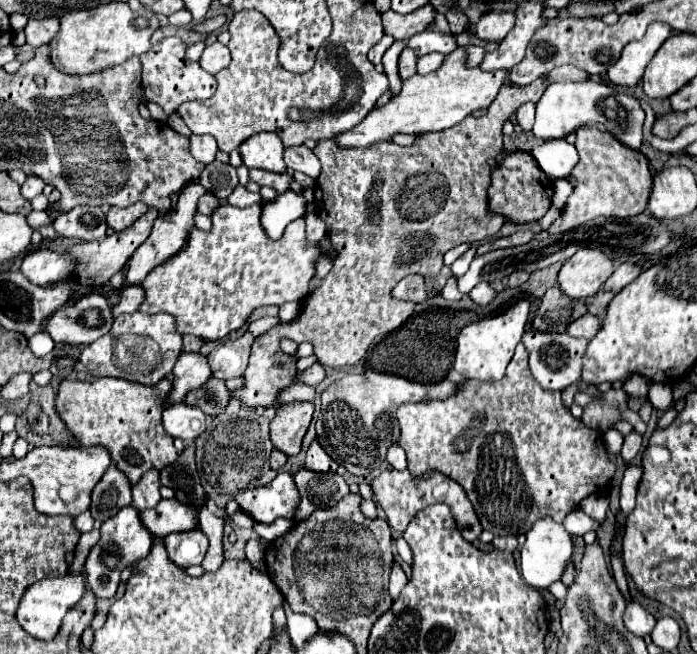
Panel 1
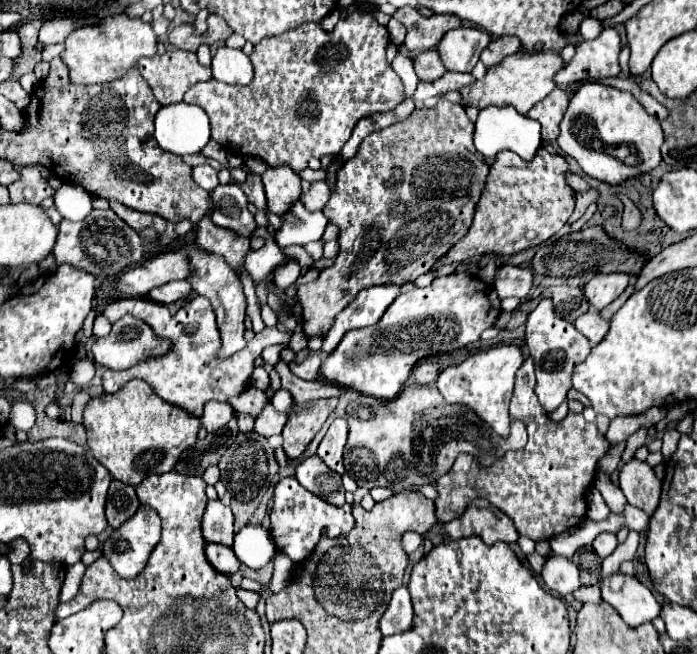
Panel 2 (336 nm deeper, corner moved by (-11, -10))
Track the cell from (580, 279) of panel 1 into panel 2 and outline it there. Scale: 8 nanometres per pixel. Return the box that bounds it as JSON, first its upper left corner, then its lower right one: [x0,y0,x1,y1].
[584,272,630,310]

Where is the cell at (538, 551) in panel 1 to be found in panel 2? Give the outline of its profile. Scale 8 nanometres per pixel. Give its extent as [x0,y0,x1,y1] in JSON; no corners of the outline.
[540,554,580,596]

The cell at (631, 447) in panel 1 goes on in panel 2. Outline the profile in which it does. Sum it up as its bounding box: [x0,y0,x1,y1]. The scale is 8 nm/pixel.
[620,458,660,516]

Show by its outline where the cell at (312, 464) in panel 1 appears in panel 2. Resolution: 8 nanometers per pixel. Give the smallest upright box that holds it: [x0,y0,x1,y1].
[318,418,348,474]

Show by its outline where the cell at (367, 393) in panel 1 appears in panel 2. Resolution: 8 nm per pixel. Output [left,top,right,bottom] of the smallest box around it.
[344,386,526,492]

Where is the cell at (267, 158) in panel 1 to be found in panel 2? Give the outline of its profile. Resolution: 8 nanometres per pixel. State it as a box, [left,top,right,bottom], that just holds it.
[262,164,302,216]

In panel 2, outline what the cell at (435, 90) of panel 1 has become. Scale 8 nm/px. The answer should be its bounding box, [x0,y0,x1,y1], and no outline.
[460,50,564,114]

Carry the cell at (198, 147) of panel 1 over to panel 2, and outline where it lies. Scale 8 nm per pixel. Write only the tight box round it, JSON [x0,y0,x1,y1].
[192,166,218,192]

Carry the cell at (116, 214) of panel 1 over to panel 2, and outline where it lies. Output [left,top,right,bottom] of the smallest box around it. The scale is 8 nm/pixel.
[110,200,166,236]

